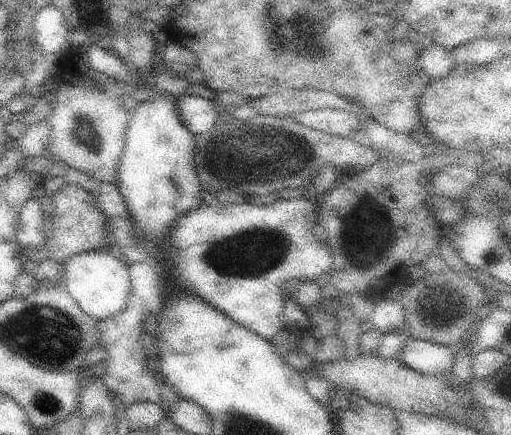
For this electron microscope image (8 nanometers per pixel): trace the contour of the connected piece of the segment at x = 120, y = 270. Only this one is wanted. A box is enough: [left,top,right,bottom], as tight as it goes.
[58,248,133,320]

